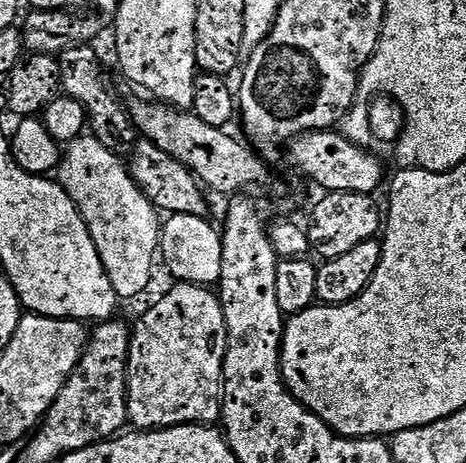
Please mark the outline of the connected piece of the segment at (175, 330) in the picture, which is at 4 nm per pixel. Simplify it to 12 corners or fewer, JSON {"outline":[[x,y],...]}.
{"outline":[[178,282],[132,328],[129,423],[221,409],[227,321]]}

